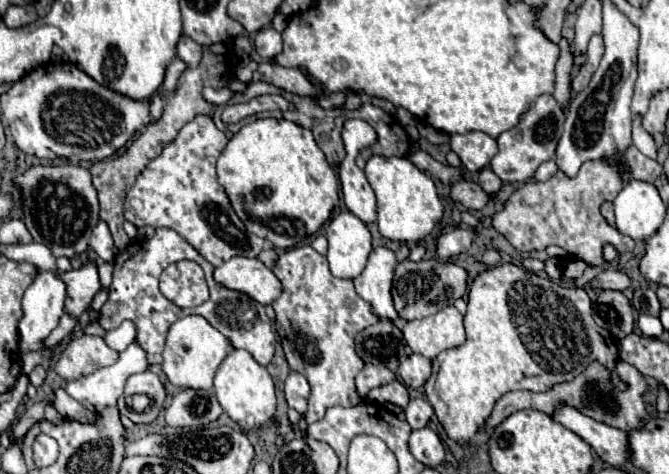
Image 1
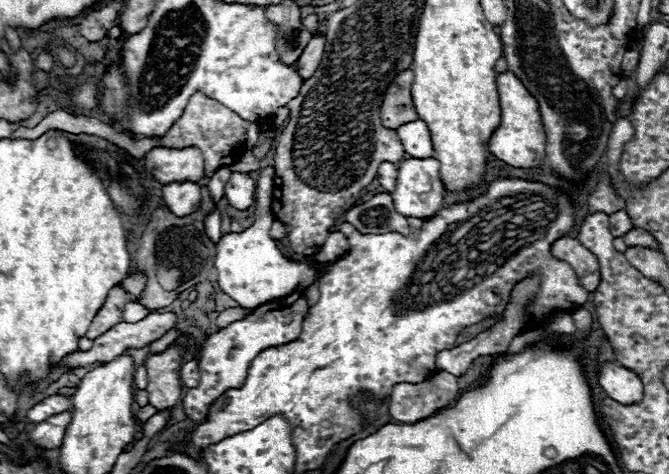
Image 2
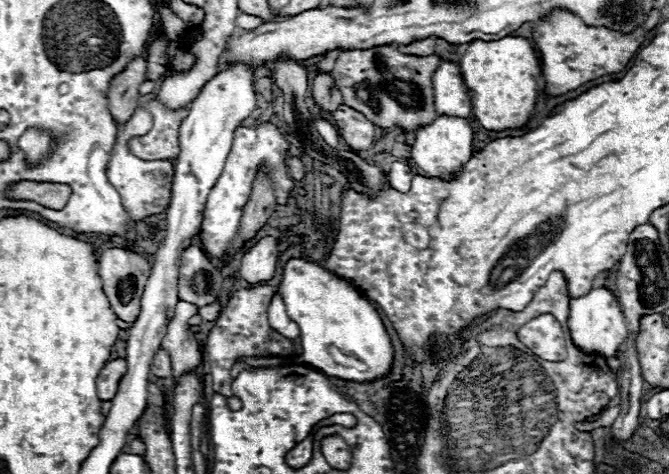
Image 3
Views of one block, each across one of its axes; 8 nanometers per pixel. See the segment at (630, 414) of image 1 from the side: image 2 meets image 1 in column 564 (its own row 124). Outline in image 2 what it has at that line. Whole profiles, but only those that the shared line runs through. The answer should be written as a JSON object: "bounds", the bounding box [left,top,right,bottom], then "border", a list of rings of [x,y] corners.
{"bounds":[380,70,418,128],"border":[[[412,70],[400,72],[392,84],[390,92],[384,94],[384,102],[380,106],[380,120],[384,128],[400,128],[404,122],[412,122],[412,118],[418,118],[414,102],[412,102]]]}

